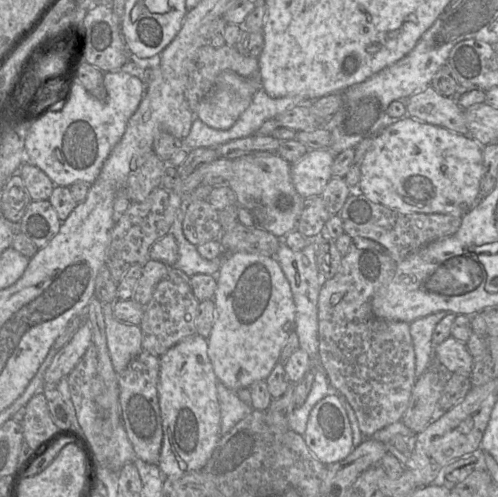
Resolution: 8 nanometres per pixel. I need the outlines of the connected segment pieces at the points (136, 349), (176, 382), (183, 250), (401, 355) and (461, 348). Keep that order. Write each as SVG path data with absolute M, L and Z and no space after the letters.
M112 305L103 306L107 347L113 368L121 373L142 351L142 332L139 326L115 318Z
M195 334L160 357L158 399L163 442L158 466L164 477L201 470L221 438L217 379L208 356L207 339Z
M182 204L177 210L174 222L169 230L169 233L175 237L178 244L178 260L174 267L184 272L188 277L195 274L214 276L220 270L222 257L213 260L204 259L197 252L196 246L185 238L182 229L185 208Z
M361 237L352 238L339 270L333 278L324 281L318 297L320 363L330 386L343 395L353 408L364 438L371 438L378 430L401 421L417 380L410 323L378 318L371 307L373 296L392 279L396 266L397 263L378 243Z
M452 336L434 347L434 359L451 373L470 375L474 359L466 344L459 342Z

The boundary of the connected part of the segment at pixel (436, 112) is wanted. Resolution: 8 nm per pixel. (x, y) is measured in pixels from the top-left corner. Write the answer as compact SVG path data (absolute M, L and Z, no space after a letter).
M427 87L406 99L406 111L406 116L413 119L420 119L453 132L469 135L464 110L451 96L442 96L432 87Z

